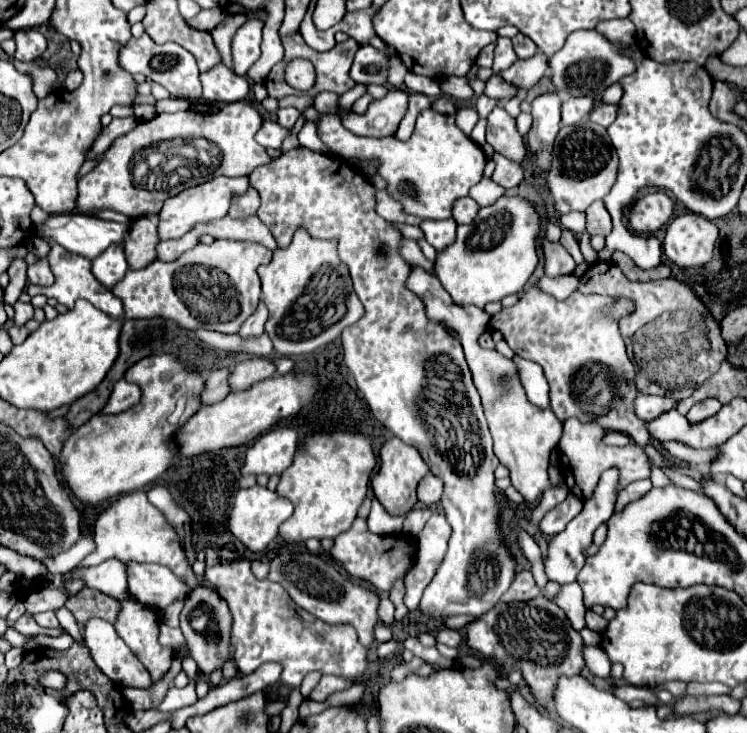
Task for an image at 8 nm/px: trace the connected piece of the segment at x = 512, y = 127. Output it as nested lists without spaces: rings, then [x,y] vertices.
[[[496,107],[488,115],[488,135],[490,135],[490,145],[500,155],[522,165],[522,161],[528,155],[528,147],[524,143],[524,137],[516,129],[516,119],[510,117],[502,107]]]

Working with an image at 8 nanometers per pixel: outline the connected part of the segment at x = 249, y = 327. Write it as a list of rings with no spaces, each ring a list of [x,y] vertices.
[[[264,303],[258,305],[258,311],[244,323],[244,339],[260,337],[264,333],[264,323],[268,319],[268,309]]]

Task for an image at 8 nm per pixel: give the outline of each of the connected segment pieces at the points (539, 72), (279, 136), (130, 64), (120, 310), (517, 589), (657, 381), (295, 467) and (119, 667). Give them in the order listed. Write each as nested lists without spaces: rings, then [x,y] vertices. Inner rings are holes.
[[[536,53],[530,59],[518,59],[508,71],[502,71],[500,75],[508,83],[514,83],[516,89],[528,91],[540,81],[546,69],[548,69],[548,57],[544,53]]]
[[[264,121],[264,127],[260,129],[260,133],[264,131],[264,147],[272,147],[272,149],[280,149],[282,141],[290,135],[290,129],[280,127],[274,121]]]
[[[146,33],[138,39],[132,37],[120,49],[120,67],[124,67],[124,71],[128,71],[130,75],[144,75],[144,77],[152,79],[154,83],[160,83],[162,87],[166,87],[172,93],[172,97],[182,97],[182,99],[190,99],[190,101],[198,101],[202,97],[196,59],[184,47],[180,47],[176,43],[158,45]]]
[[[52,245],[52,249],[50,249],[50,253],[48,253],[46,259],[48,259],[48,263],[50,263],[50,269],[52,269],[56,281],[54,281],[54,285],[50,285],[50,287],[40,287],[33,284],[28,285],[27,292],[29,295],[34,297],[34,295],[42,293],[42,295],[46,295],[46,297],[54,297],[58,303],[62,303],[62,305],[68,307],[68,309],[74,307],[76,299],[86,299],[86,301],[90,301],[96,309],[100,309],[102,313],[106,313],[106,315],[110,315],[110,317],[122,317],[122,315],[124,315],[124,305],[122,305],[122,301],[120,301],[116,295],[112,295],[110,289],[106,289],[102,283],[98,283],[98,279],[96,279],[96,277],[92,275],[92,271],[90,271],[90,261],[88,261],[86,257],[76,255],[76,253],[70,253],[70,251],[66,251],[64,247],[60,247],[60,245]]]
[[[520,571],[516,575],[516,579],[512,581],[510,589],[502,595],[502,601],[510,603],[510,601],[530,601],[534,597],[540,595],[540,589],[532,577],[530,571]]]
[[[596,261],[590,265],[590,269],[582,275],[578,283],[580,293],[600,293],[600,295],[610,295],[610,297],[624,297],[634,303],[634,313],[626,315],[624,321],[620,323],[620,331],[624,337],[624,343],[628,347],[628,357],[636,367],[636,389],[638,393],[656,393],[664,395],[670,399],[682,401],[694,393],[696,387],[700,387],[706,379],[710,379],[718,369],[720,363],[726,359],[728,349],[724,339],[720,337],[720,325],[712,319],[710,311],[704,307],[704,303],[680,281],[668,277],[668,279],[658,279],[658,281],[648,281],[648,283],[636,283],[626,279],[626,275],[616,267],[612,261]],[[704,327],[706,337],[712,347],[712,355],[700,355],[700,329]]]
[[[316,433],[306,437],[306,449],[296,453],[296,459],[292,463],[292,467],[288,467],[288,471],[284,471],[276,493],[290,499],[294,503],[294,513],[288,521],[284,521],[280,525],[280,535],[286,541],[306,541],[306,539],[326,539],[326,537],[336,537],[344,531],[348,531],[348,527],[354,523],[356,519],[356,511],[362,503],[362,499],[366,497],[368,491],[368,479],[370,473],[376,465],[376,457],[372,451],[372,441],[370,437],[362,435],[362,433]]]
[[[90,619],[84,625],[84,643],[88,645],[92,659],[114,683],[122,687],[152,687],[152,677],[144,671],[144,665],[134,657],[128,645],[118,637],[114,625],[102,619]]]

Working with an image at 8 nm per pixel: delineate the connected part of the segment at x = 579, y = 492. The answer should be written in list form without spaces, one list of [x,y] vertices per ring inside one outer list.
[[[570,417],[564,421],[564,435],[558,443],[558,451],[560,451],[560,459],[562,459],[560,469],[564,475],[562,479],[568,485],[570,493],[574,493],[582,501],[592,497],[602,471],[606,471],[608,467],[616,467],[620,471],[618,489],[624,489],[632,481],[650,477],[650,459],[646,457],[642,447],[638,447],[634,443],[630,443],[626,447],[610,447],[602,441],[604,435],[606,435],[606,431],[596,423],[580,423],[580,419],[576,419],[576,417]]]

